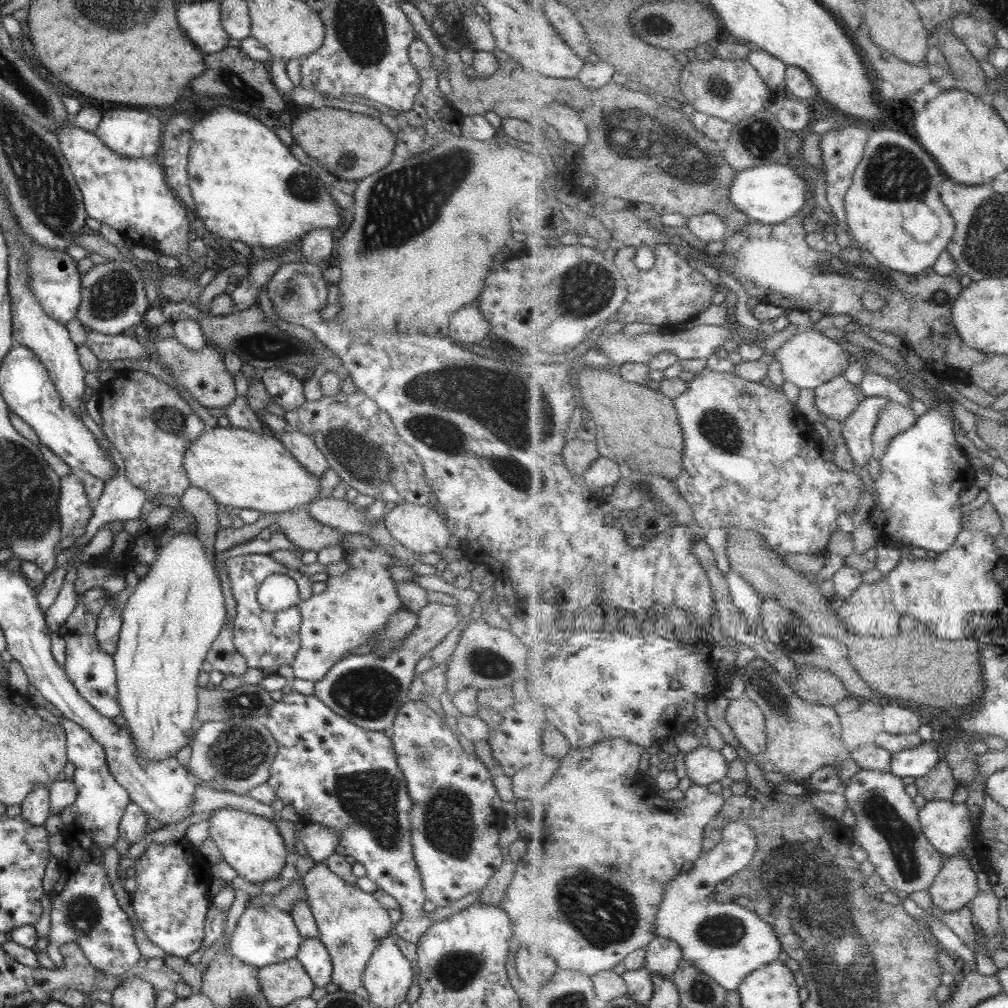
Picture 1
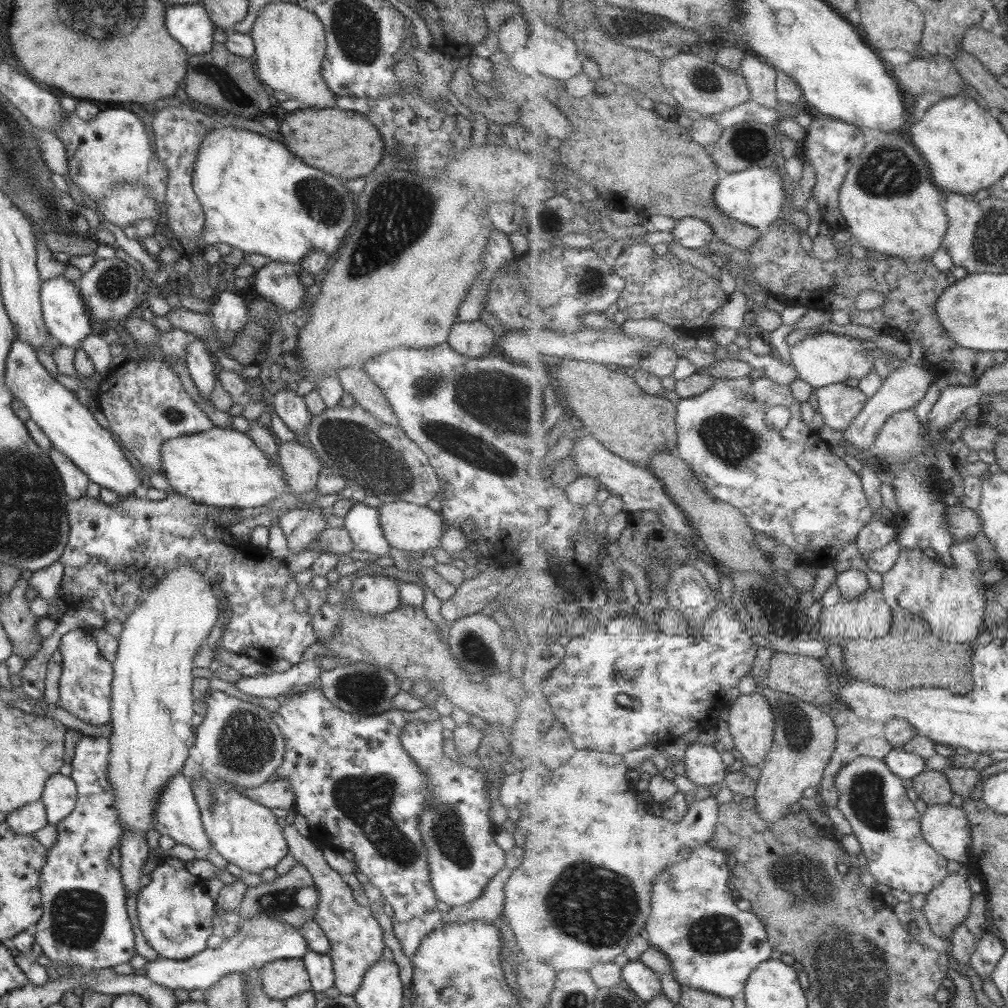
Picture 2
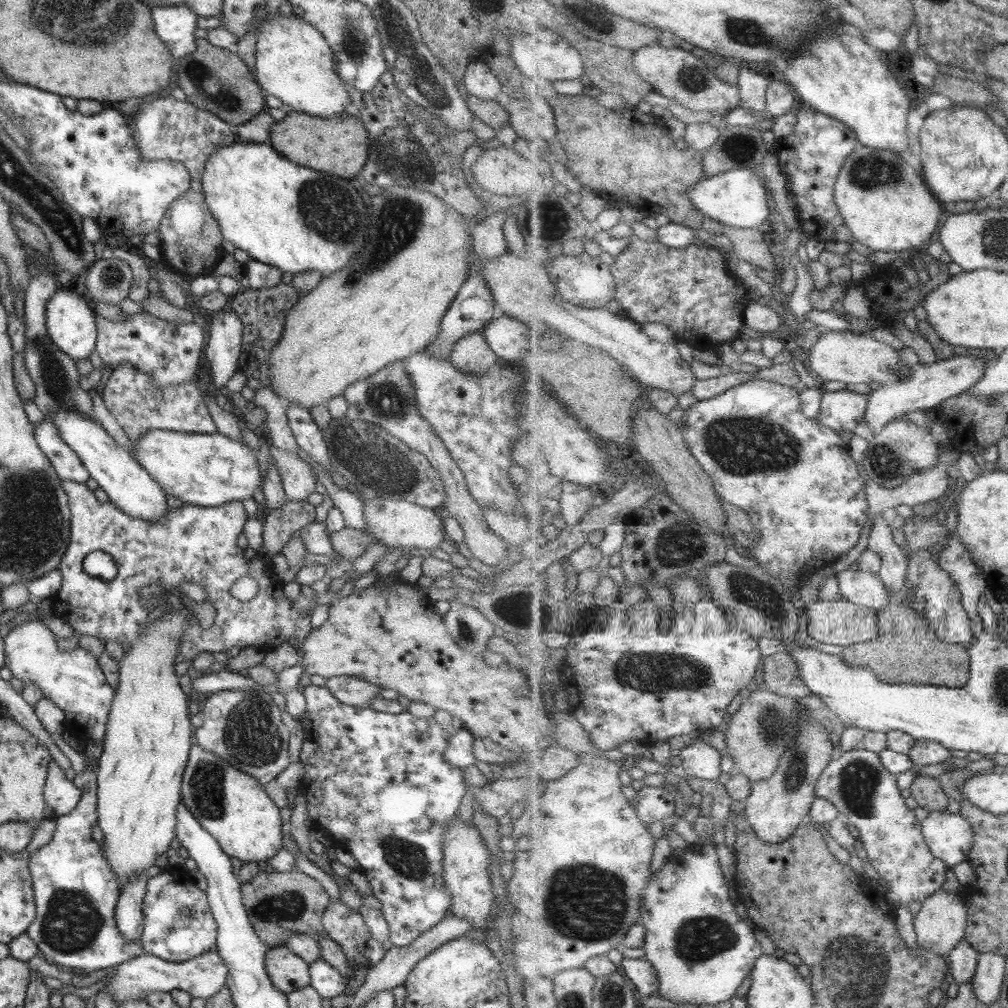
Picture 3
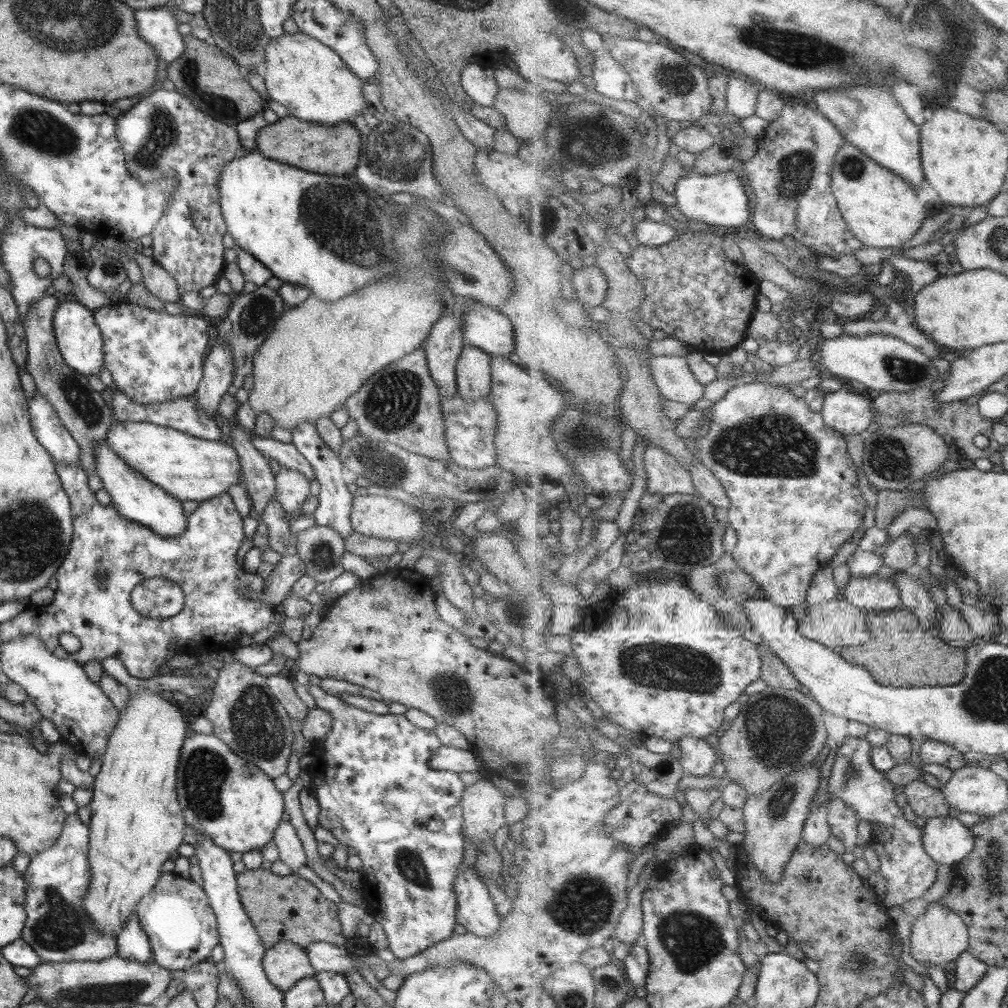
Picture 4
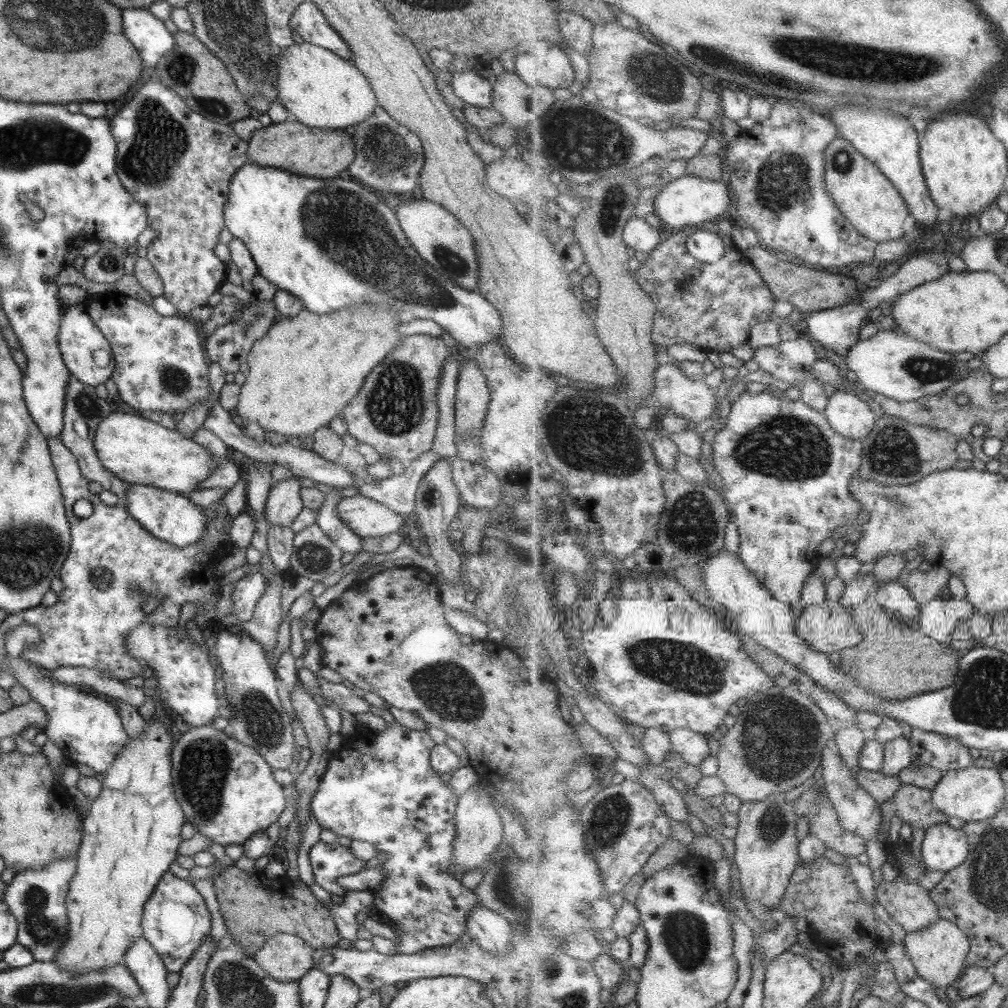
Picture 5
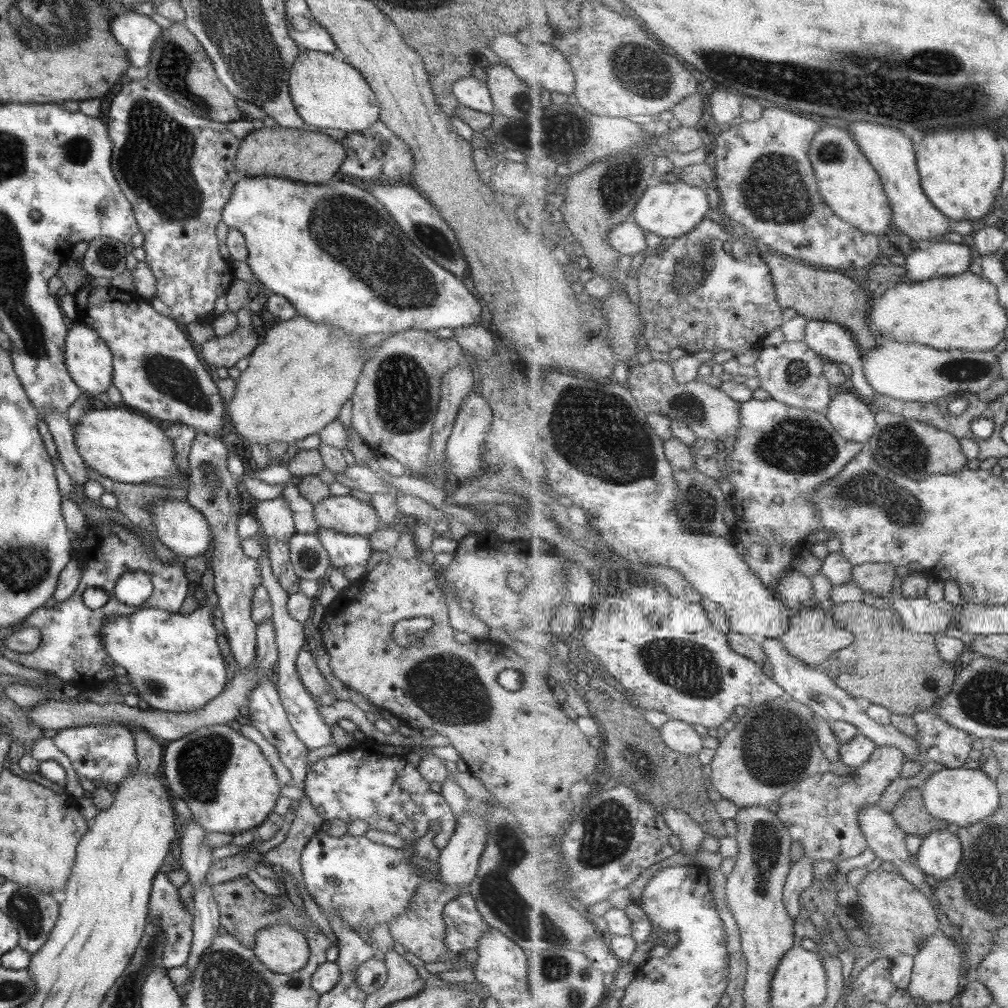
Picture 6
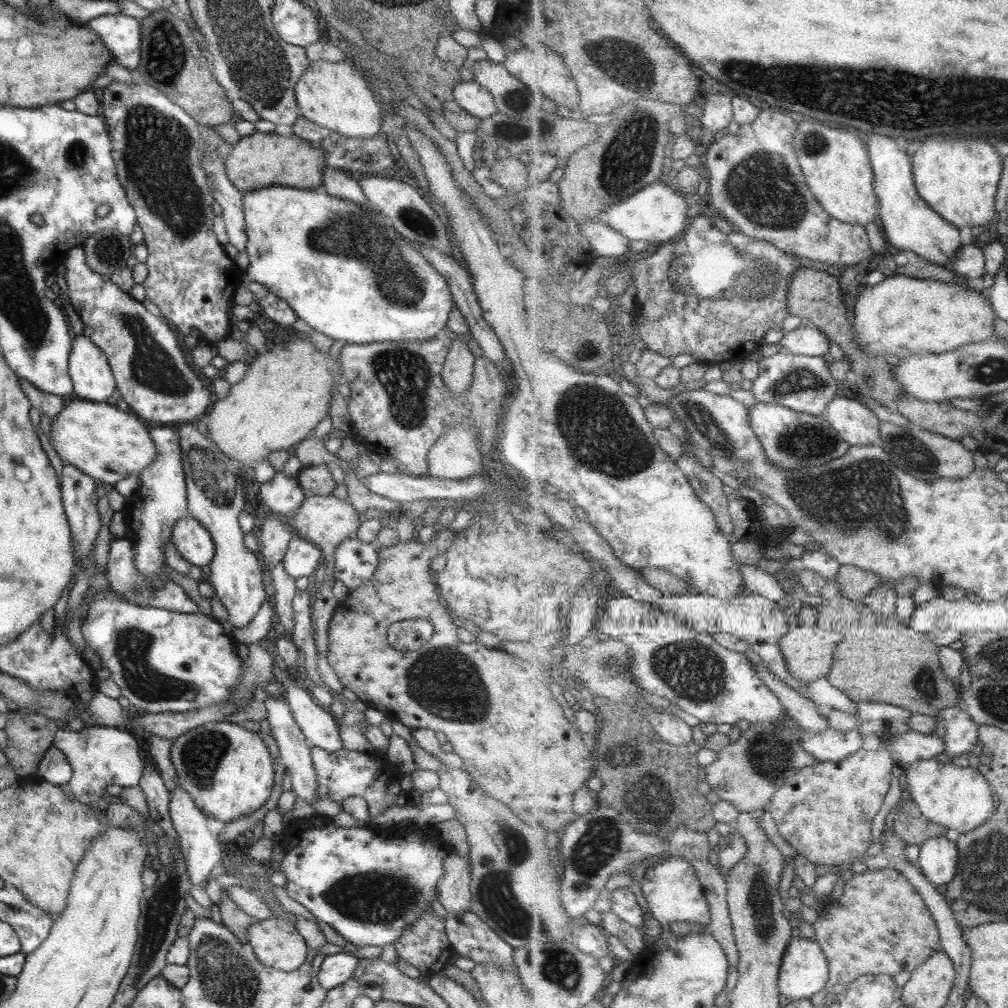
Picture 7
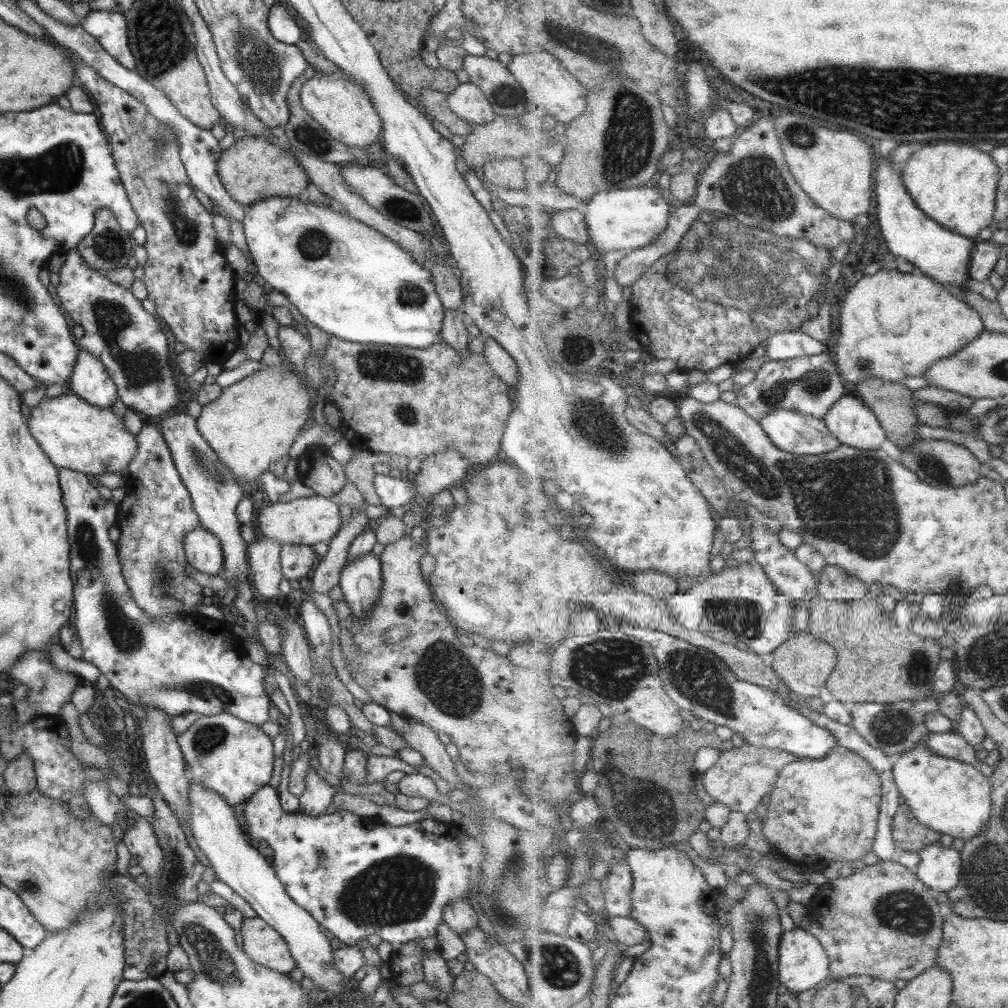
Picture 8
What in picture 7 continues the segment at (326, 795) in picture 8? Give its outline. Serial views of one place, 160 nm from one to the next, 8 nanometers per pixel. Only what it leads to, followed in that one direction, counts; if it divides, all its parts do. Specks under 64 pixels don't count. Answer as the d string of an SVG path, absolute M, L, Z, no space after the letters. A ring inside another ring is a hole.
M268 696L263 702L267 712L265 720L269 723L271 738L275 740L279 749L280 764L289 772L292 792L295 796L309 804L311 801L317 799L317 788L315 788L317 787L317 779L315 777L315 770L311 766L311 751L309 749L311 745L305 740L303 734L301 734L301 730L295 725L291 711L285 700L281 697L273 698L272 696Z

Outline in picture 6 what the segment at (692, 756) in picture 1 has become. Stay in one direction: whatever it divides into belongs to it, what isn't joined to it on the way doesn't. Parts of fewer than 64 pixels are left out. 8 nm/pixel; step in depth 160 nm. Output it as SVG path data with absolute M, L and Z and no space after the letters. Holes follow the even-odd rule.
M671 719L661 728L660 734L669 748L681 754L693 756L703 750L703 739L687 722Z

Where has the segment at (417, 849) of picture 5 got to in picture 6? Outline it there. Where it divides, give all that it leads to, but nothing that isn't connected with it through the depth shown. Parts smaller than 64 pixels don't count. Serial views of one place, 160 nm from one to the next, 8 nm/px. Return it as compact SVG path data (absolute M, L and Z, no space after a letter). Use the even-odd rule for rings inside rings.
M365 738L365 740L360 743L360 746L355 748L355 750L347 750L347 753L348 752L349 756L345 754L343 758L339 758L339 764L337 764L337 762L333 762L333 756L323 756L323 758L319 758L317 762L309 766L308 772L304 778L303 787L301 787L301 789L305 792L305 797L307 797L311 806L313 806L313 810L315 810L315 812L322 818L323 823L327 823L333 818L341 818L341 820L345 820L345 822L349 822L349 824L350 822L353 822L353 820L361 819L363 822L367 822L367 830L381 830L383 832L397 834L397 836L400 836L406 844L409 840L413 840L415 842L415 840L419 837L427 834L427 832L429 832L429 822L437 822L437 832L434 834L433 844L438 850L443 849L445 843L449 840L449 837L454 833L455 818L443 798L437 793L437 789L429 788L429 785L427 785L421 775L419 775L417 766L419 766L422 754L418 751L416 752L415 749L411 750L409 748L391 746L385 743L381 744L369 738ZM465 892L446 902L442 919L445 946L455 954L464 950L476 950L478 939L488 930L475 908L473 899Z

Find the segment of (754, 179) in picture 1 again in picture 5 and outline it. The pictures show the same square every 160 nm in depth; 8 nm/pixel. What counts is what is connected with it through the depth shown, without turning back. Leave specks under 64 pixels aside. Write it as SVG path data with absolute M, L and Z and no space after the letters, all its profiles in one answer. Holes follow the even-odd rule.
M684 174L676 179L666 179L653 203L653 213L662 225L678 231L693 225L713 221L717 216L725 216L731 206L731 190L720 180L707 180L699 176ZM633 216L627 221L623 236L627 247L634 251L651 254L661 242L660 231L661 229L656 230L653 226L647 224L644 218Z

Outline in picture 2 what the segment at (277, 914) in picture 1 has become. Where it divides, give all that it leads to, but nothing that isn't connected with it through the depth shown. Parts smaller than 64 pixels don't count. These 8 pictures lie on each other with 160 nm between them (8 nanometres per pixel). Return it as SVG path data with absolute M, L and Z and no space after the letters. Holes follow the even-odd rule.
M259 915L243 919L237 934L231 938L224 937L217 948L205 947L201 952L185 960L169 960L157 957L156 960L144 964L145 978L169 990L207 990L223 975L232 972L245 972L249 969L261 968L265 963L279 959L301 959L308 950L297 928L284 922L269 920Z

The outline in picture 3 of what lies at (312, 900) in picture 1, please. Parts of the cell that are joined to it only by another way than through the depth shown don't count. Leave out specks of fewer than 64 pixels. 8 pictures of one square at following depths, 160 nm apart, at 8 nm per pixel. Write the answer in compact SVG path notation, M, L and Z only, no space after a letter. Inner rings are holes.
M330 901L320 921L328 938L337 943L347 957L350 971L344 976L346 982L355 970L368 970L384 955L381 943L372 942L361 915L342 902Z

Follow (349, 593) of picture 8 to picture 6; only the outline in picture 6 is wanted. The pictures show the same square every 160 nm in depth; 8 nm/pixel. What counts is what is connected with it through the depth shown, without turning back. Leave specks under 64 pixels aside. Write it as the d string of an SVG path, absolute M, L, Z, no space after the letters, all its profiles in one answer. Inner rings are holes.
M318 529L316 536L327 553L331 568L340 570L349 583L361 579L372 564L369 558L374 552L367 536L345 536L327 529Z

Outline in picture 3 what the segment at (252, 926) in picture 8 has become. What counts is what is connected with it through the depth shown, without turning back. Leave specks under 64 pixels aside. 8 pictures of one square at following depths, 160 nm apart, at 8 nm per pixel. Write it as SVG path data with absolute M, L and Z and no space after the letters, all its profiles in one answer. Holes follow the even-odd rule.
M288 948L268 949L264 954L264 965L271 984L282 993L309 986L309 965Z

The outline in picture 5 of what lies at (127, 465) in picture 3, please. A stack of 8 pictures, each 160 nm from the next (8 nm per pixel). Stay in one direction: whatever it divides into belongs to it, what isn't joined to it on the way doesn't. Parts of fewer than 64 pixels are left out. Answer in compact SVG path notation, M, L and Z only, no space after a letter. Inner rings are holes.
M128 485L130 487L126 490L125 510L151 536L177 548L185 548L200 540L209 518L203 515L199 505L193 504L183 494L161 490L154 486Z

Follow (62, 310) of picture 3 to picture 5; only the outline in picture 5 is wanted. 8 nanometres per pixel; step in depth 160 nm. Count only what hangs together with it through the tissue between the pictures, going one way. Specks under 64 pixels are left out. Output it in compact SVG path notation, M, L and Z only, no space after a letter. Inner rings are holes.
M88 304L64 307L57 335L58 349L68 374L85 387L103 384L113 373L114 362L110 346L100 330L93 325L86 309Z

